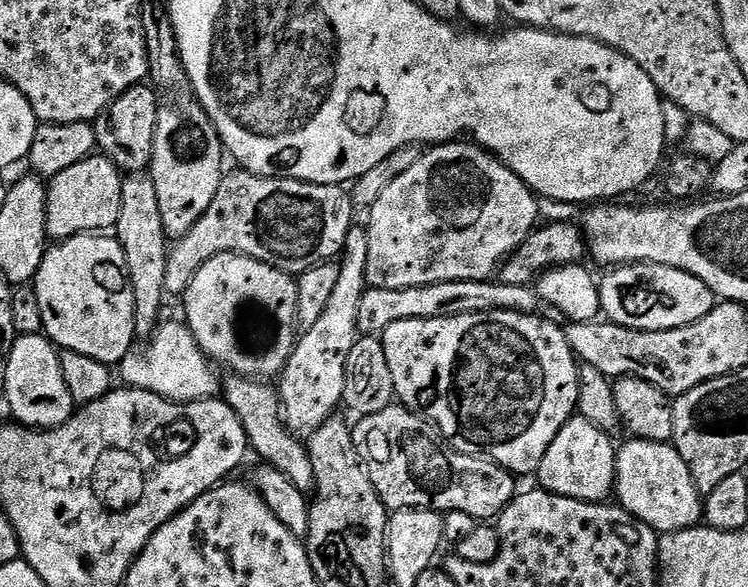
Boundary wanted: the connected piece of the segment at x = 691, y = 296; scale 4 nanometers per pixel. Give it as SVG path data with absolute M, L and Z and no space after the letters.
M645 262L616 266L609 272L612 273L605 280L599 281L603 315L613 324L634 330L674 330L706 318L718 303L706 282L670 266Z

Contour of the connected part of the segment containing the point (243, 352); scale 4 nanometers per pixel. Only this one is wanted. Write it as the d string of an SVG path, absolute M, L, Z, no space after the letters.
M220 252L197 270L188 284L188 289L184 291L183 319L209 361L217 365L225 364L228 367L227 371L237 376L276 378L283 372L290 354L296 349L298 339L296 285L297 281L289 273L274 266L263 264L249 256L240 256L237 252Z

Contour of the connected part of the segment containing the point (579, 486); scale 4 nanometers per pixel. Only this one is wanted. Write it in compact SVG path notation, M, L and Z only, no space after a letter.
M578 414L558 430L546 458L542 458L538 479L539 487L546 492L559 496L569 496L575 500L584 500L587 504L599 504L613 495L616 486L616 453L617 445L612 445L613 437L598 430L594 422L586 422Z

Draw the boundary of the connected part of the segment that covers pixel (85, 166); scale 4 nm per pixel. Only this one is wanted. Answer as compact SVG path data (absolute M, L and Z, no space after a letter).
M103 154L87 156L78 166L62 170L47 181L46 230L53 241L69 240L72 236L104 234L115 229L118 210L122 210L122 173L116 163Z

